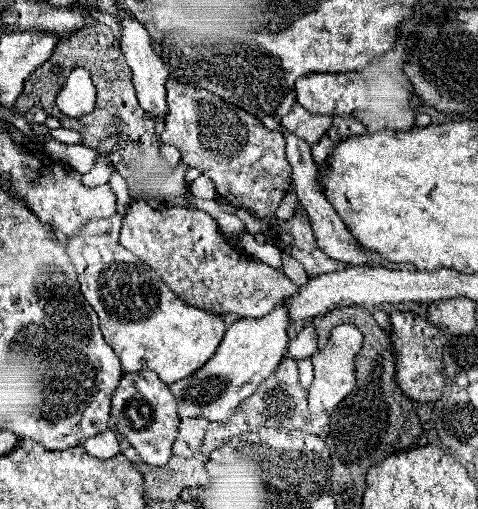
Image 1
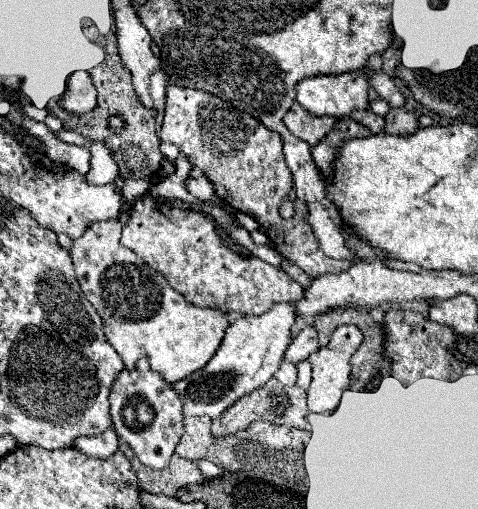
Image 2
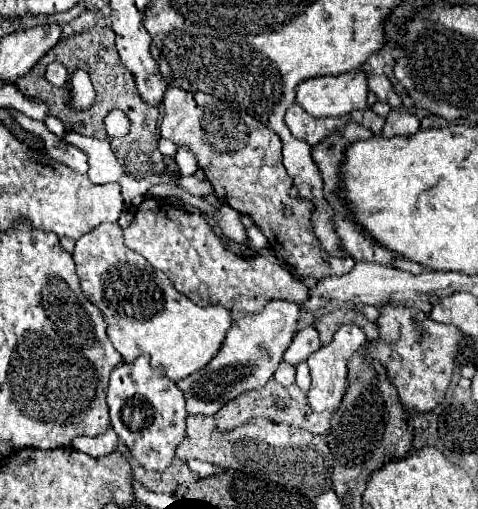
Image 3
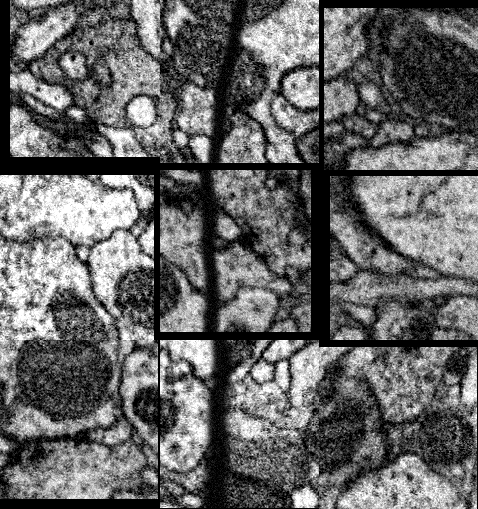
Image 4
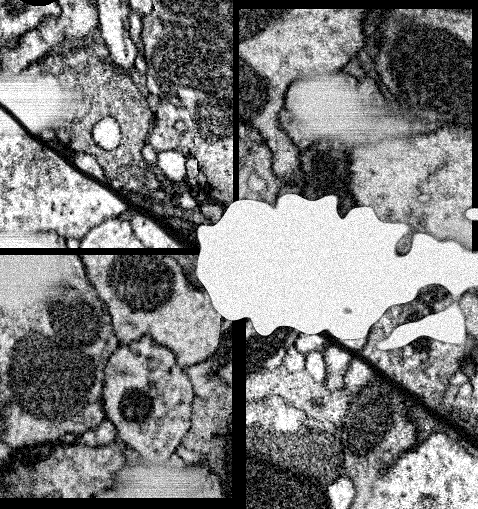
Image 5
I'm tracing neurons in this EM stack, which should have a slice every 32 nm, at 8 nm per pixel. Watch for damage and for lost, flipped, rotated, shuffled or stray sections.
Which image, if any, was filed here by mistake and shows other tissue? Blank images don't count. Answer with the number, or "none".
none

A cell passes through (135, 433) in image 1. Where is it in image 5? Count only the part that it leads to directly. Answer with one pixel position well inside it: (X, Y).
(147, 397)

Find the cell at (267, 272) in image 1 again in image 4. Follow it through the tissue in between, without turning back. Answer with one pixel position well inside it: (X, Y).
(188, 236)

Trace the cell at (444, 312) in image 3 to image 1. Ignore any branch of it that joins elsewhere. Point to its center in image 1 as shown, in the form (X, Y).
(454, 318)

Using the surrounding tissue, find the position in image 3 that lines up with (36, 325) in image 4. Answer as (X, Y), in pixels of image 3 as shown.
(28, 319)

